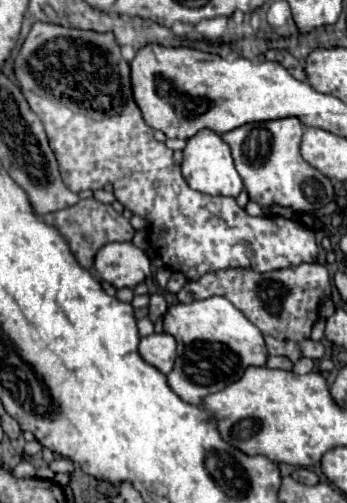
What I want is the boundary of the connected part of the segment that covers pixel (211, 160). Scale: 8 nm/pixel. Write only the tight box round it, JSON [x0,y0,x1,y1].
[182,128,244,198]

